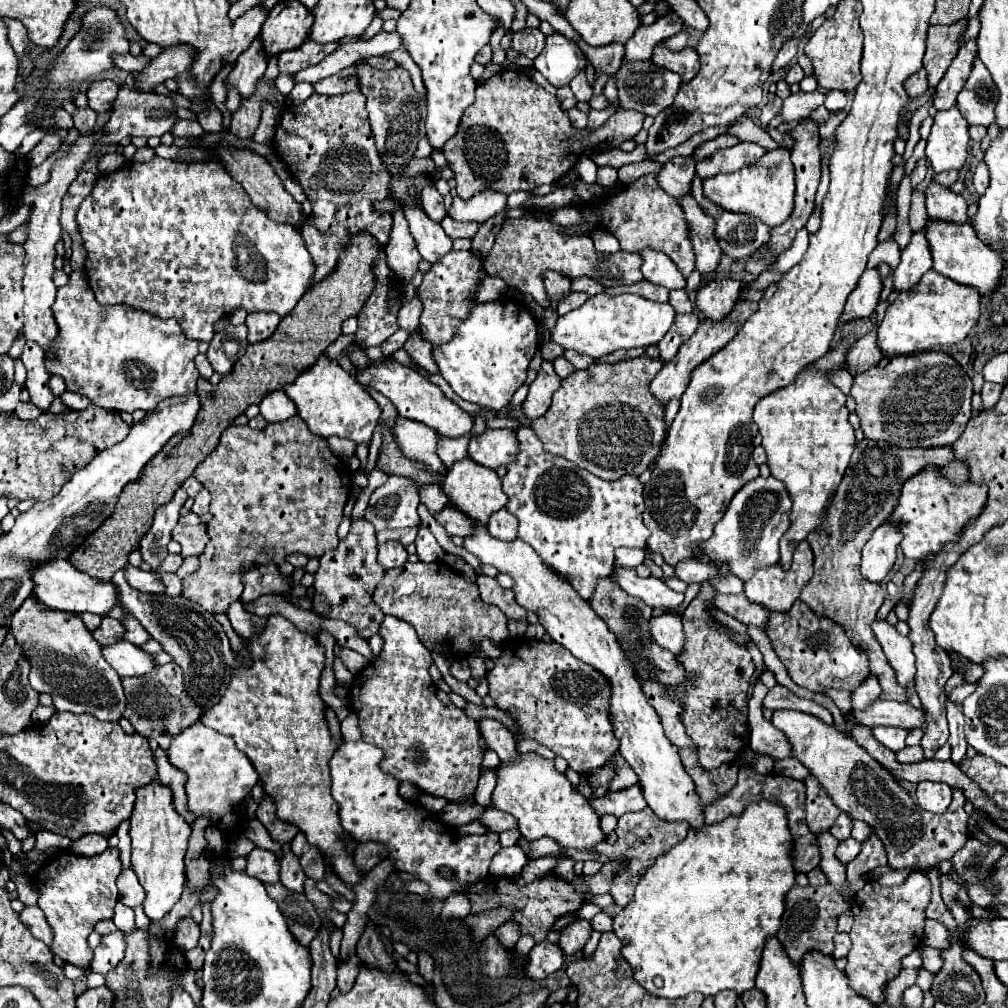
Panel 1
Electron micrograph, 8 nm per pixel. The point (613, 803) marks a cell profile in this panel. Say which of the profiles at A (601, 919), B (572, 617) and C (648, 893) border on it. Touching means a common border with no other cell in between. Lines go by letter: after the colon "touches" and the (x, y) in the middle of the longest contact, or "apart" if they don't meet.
A: apart
B: touches (643, 795)
C: apart

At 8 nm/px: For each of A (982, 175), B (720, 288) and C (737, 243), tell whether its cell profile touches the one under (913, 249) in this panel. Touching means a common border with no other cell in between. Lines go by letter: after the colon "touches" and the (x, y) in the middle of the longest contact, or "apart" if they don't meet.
A: apart
B: apart
C: apart

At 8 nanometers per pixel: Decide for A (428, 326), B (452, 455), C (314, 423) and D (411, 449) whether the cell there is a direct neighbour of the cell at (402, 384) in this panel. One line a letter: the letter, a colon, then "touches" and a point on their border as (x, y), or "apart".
A: apart
B: touches (453, 437)
C: touches (359, 383)
D: touches (419, 422)

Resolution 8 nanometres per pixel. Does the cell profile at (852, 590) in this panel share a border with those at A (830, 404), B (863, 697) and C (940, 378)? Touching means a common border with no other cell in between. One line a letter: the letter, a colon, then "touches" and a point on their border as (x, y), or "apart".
A: touches (834, 494)
B: touches (878, 683)
C: touches (905, 447)

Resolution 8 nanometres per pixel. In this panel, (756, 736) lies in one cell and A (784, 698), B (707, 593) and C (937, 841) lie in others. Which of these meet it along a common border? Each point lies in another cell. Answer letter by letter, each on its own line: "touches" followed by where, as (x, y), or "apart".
A: touches (764, 698)
B: touches (748, 725)
C: touches (783, 734)

